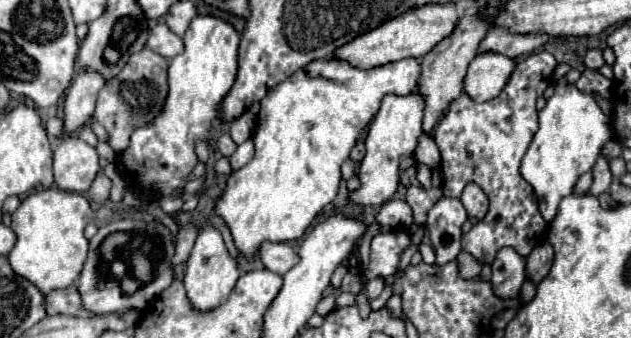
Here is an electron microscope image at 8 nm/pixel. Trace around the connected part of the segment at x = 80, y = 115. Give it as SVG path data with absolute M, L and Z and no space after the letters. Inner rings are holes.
M80 70L76 74L64 102L62 136L70 136L90 122L96 106L96 96L102 86L104 78L100 78L100 74L92 74L92 70Z

